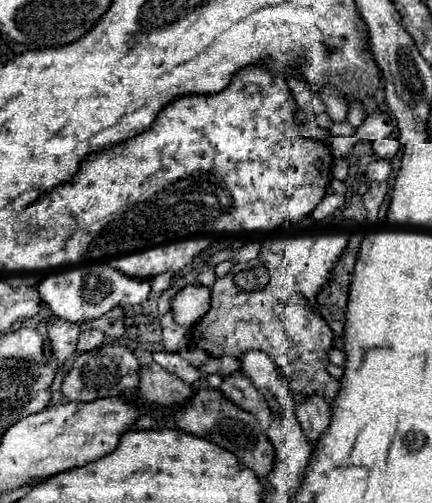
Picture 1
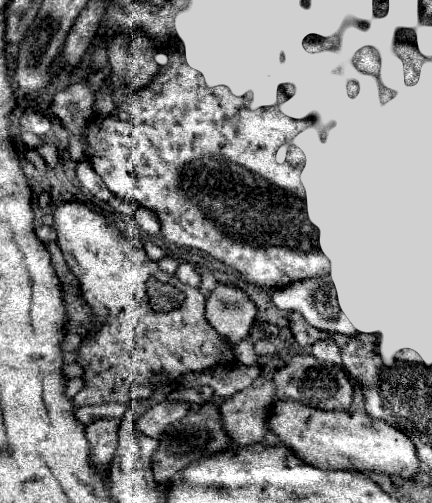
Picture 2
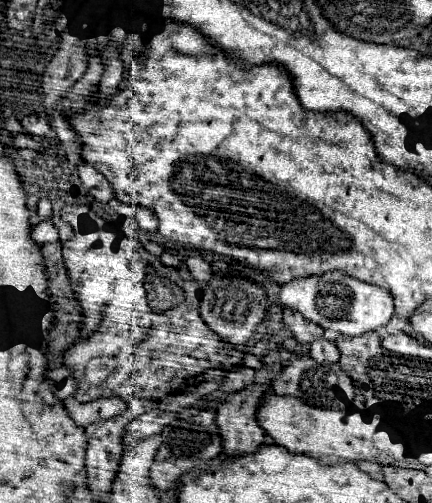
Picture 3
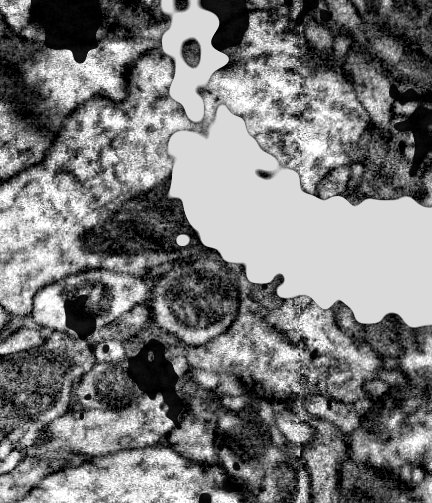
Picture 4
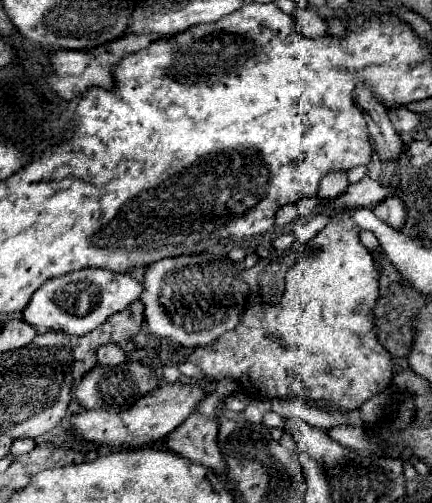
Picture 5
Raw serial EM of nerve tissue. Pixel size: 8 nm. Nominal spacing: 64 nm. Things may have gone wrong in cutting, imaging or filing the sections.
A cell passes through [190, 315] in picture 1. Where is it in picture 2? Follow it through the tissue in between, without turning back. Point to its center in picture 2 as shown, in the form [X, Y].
[230, 313]

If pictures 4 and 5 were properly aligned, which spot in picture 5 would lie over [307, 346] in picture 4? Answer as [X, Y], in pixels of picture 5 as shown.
[307, 346]

